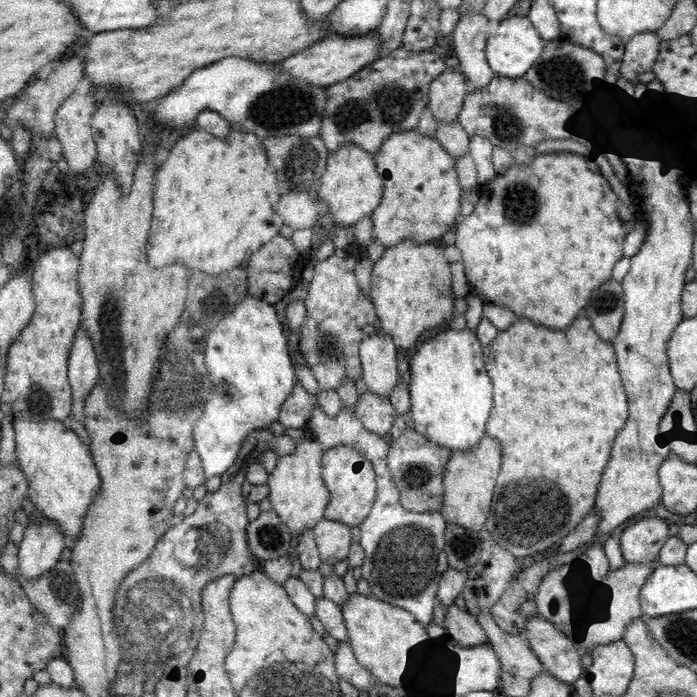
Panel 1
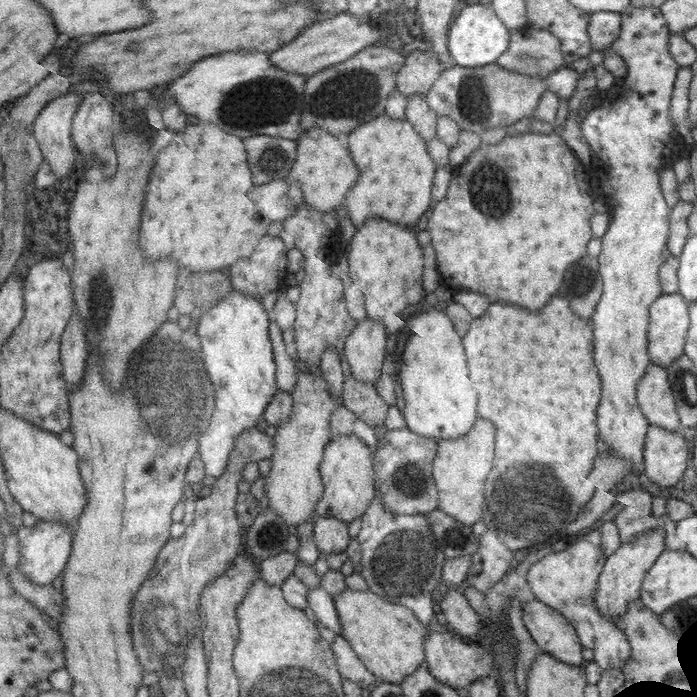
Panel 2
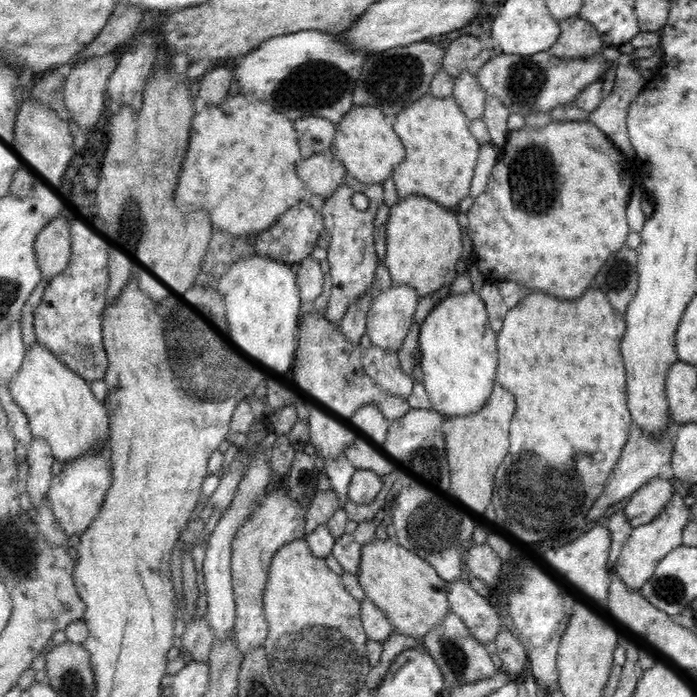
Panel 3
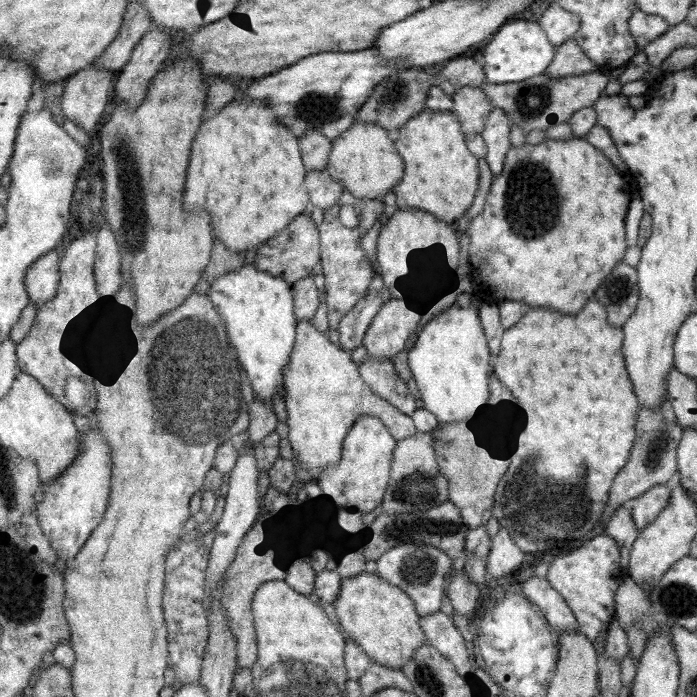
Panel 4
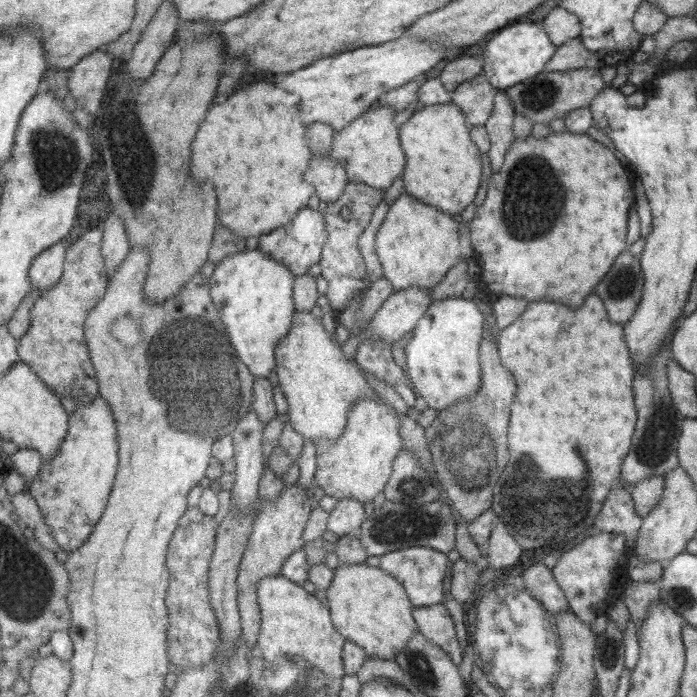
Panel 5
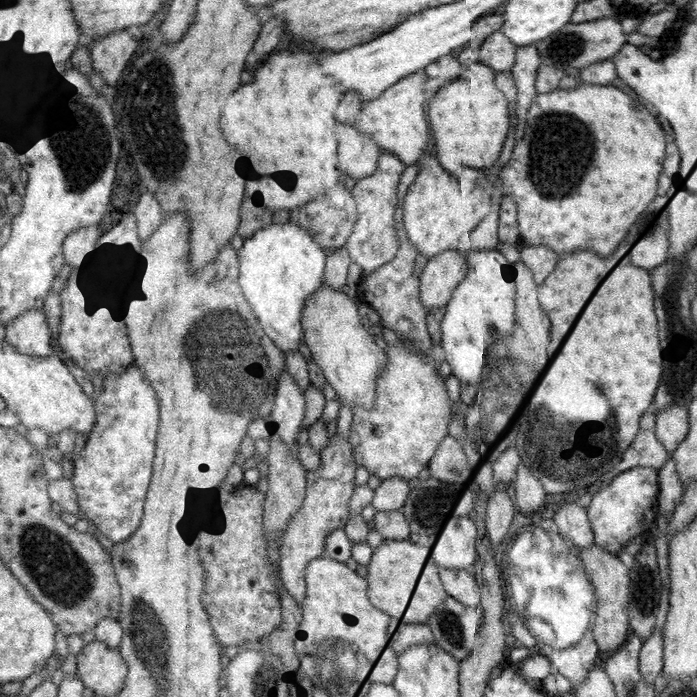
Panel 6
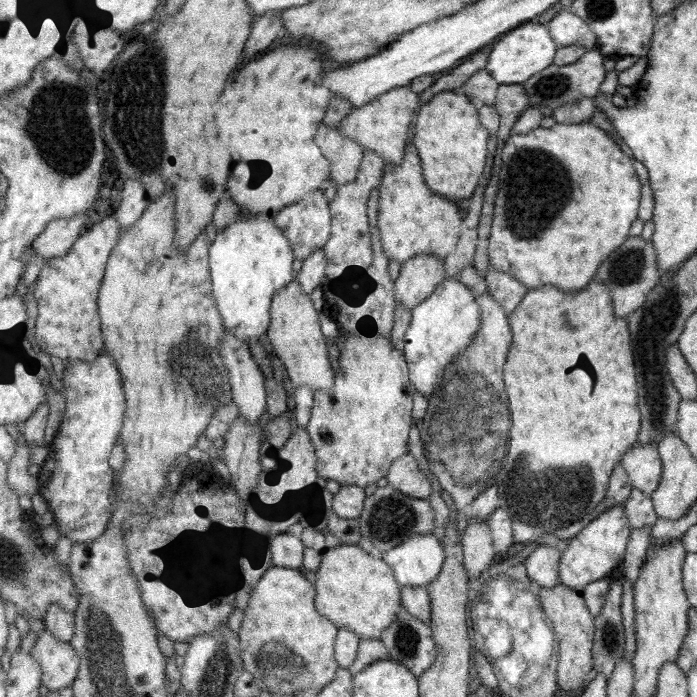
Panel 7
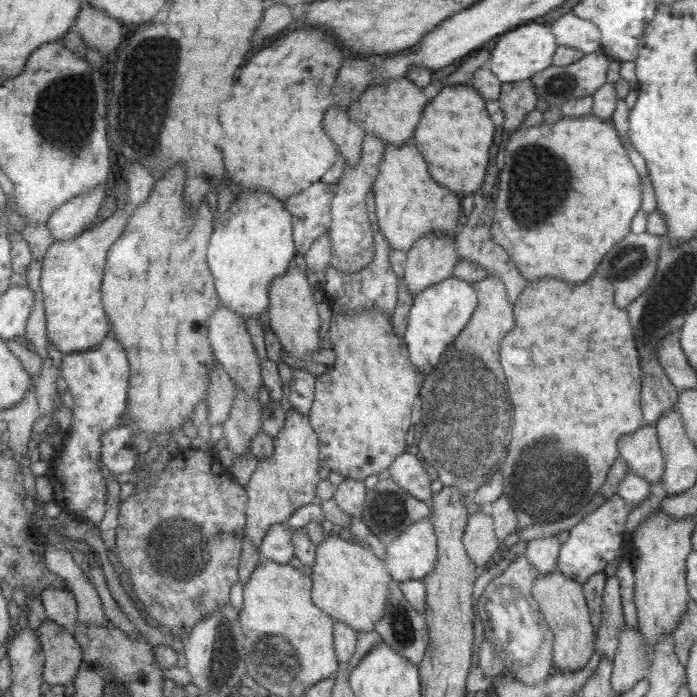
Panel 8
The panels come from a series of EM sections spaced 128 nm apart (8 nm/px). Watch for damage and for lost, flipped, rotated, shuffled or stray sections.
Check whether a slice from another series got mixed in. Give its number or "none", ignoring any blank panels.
none

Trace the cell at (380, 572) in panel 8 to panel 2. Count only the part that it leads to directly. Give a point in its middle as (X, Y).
(387, 637)

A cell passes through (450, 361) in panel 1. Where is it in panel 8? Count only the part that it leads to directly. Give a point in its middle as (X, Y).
(440, 313)

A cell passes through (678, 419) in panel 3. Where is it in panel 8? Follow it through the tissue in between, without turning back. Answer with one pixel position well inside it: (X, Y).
(673, 360)

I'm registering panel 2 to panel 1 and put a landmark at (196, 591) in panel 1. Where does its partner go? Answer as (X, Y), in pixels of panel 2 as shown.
(197, 602)

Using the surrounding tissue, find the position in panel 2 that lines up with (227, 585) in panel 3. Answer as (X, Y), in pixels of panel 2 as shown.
(200, 624)

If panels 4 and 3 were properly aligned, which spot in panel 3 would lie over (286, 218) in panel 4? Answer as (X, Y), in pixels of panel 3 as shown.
(291, 192)

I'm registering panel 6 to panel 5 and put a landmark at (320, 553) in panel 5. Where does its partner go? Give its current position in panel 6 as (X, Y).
(365, 538)

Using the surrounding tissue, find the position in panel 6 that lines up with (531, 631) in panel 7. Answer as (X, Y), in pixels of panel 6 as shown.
(565, 580)

